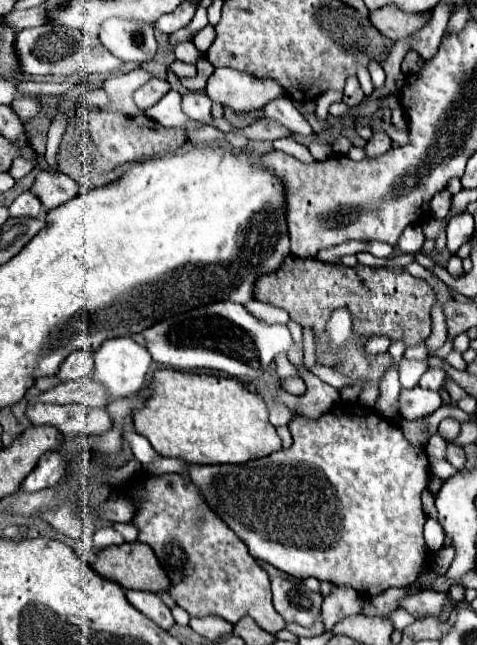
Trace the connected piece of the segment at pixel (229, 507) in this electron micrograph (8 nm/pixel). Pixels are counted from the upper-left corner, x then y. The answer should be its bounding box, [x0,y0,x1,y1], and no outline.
[188,404,430,598]

